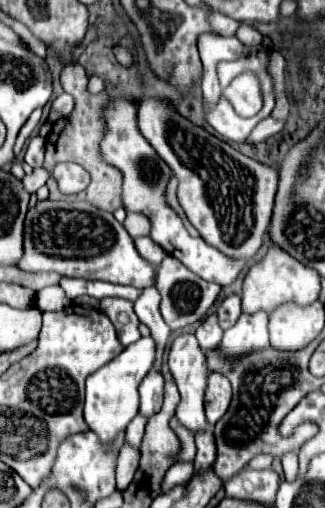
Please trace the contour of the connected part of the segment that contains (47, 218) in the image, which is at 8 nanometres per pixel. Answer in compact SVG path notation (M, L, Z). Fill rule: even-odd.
M41 201L25 219L25 253L17 263L23 271L55 271L63 277L99 279L119 285L155 285L155 267L141 259L125 227L109 213L85 201Z

